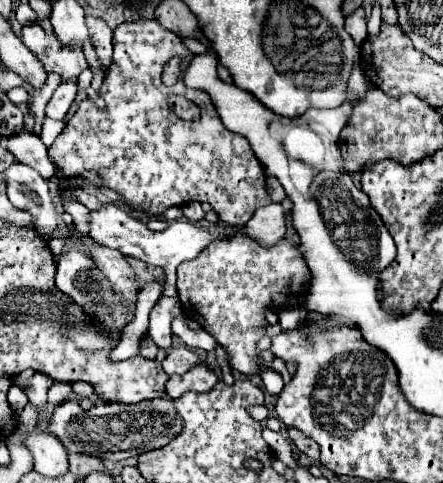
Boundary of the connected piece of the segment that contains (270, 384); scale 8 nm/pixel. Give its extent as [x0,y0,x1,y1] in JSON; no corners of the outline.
[260,370,284,396]

